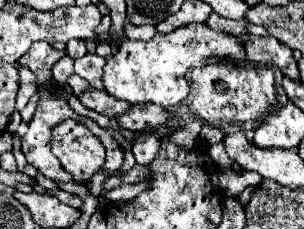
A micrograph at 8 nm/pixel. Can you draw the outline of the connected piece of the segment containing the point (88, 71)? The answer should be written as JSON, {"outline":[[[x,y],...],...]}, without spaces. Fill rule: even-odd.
{"outline":[[[87,54],[79,60],[75,60],[75,74],[85,78],[93,88],[103,90],[103,82],[101,82],[103,66],[105,66],[105,58],[101,58],[97,54]]]}

